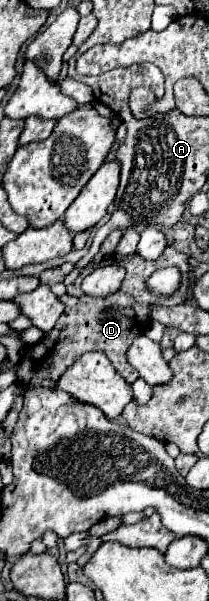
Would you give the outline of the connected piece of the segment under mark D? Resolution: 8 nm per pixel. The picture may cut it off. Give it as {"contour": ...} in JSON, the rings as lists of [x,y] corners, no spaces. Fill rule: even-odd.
{"contour":[[[166,247],[164,255],[158,259],[158,261],[146,261],[134,253],[134,255],[124,255],[120,257],[120,263],[122,267],[126,267],[126,277],[122,281],[122,287],[110,295],[110,297],[104,297],[104,299],[94,299],[94,297],[88,297],[82,293],[80,289],[80,283],[84,279],[84,273],[72,283],[68,285],[68,293],[70,295],[76,295],[80,297],[80,303],[74,307],[74,309],[66,309],[56,327],[46,333],[46,337],[32,345],[28,353],[22,355],[22,361],[20,361],[20,367],[18,367],[18,383],[22,385],[24,391],[28,391],[30,387],[36,387],[36,385],[48,385],[48,387],[56,387],[58,379],[60,379],[60,373],[70,367],[70,363],[74,363],[80,355],[84,355],[86,351],[104,351],[108,355],[108,359],[112,361],[112,365],[116,367],[116,371],[128,381],[128,383],[134,383],[138,379],[138,371],[134,371],[134,367],[128,365],[126,361],[126,351],[132,343],[132,339],[136,335],[142,335],[148,327],[148,315],[150,315],[150,305],[154,303],[164,303],[164,299],[156,297],[154,293],[150,293],[150,289],[146,287],[146,279],[156,271],[160,269],[162,265],[166,263],[166,267],[177,267],[181,273],[181,284],[174,295],[170,295],[166,299],[168,305],[176,305],[176,303],[182,303],[184,299],[190,295],[189,289],[191,286],[189,280],[189,265],[188,257],[184,253],[178,253],[176,249],[172,247]]]}

